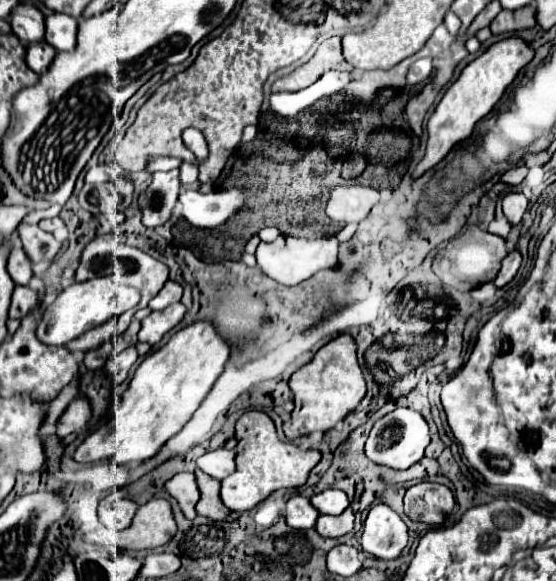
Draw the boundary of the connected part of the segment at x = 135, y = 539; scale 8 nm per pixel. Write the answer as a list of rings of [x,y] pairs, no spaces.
[[[152,498],[138,508],[132,526],[120,534],[120,548],[124,550],[148,550],[170,542],[176,534],[176,522],[170,502],[164,498]]]

